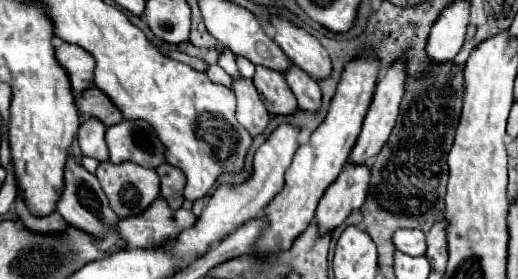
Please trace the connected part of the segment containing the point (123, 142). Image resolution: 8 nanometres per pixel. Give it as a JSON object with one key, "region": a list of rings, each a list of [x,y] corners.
{"region":[[[143,120],[119,122],[107,128],[105,142],[113,164],[135,162],[143,168],[157,168],[165,162],[163,144],[159,142],[155,130]]]}

